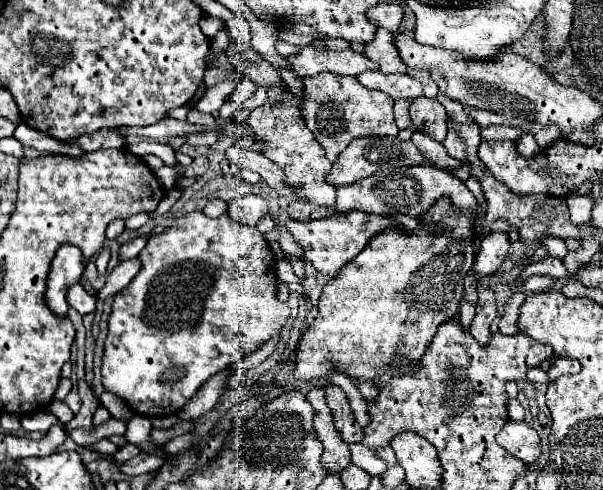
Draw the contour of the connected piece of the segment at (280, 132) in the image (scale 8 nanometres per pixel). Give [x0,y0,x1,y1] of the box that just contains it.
[246,82,336,206]

